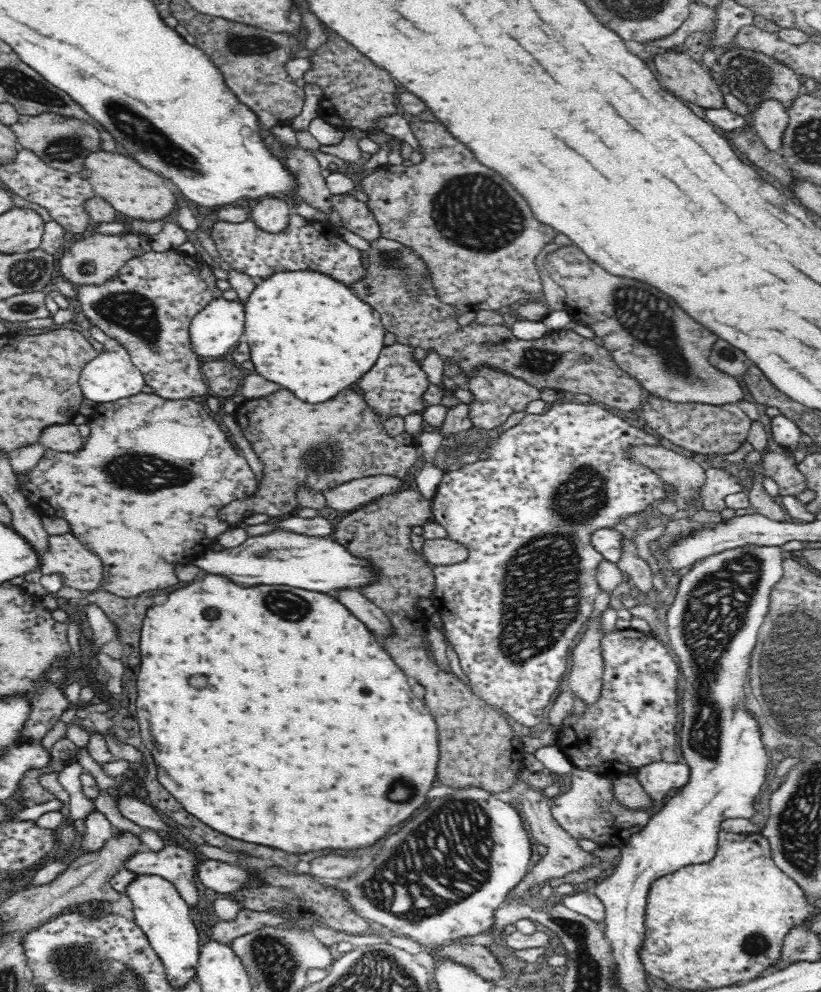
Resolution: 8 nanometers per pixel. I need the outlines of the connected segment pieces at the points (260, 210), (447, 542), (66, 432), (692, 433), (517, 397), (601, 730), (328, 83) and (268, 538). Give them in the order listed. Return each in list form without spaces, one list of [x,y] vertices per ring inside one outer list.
[[[264,196],[260,198],[258,204],[252,206],[252,220],[268,232],[280,232],[282,228],[286,228],[292,212],[294,212],[294,206],[286,202],[286,198]]]
[[[438,538],[438,540],[426,540],[424,544],[424,556],[428,562],[452,566],[462,564],[470,558],[470,548],[464,542],[452,540],[452,538]]]
[[[66,424],[66,426],[46,428],[40,444],[46,446],[48,450],[52,450],[52,452],[78,454],[84,448],[84,438],[80,436],[76,424]]]
[[[650,396],[640,410],[646,424],[650,424],[650,430],[658,432],[658,436],[668,438],[670,442],[682,446],[690,454],[702,454],[702,456],[734,454],[748,440],[752,428],[752,422],[740,410],[740,406],[732,404],[726,406],[684,404],[684,402],[666,402]]]
[[[480,370],[478,376],[474,376],[472,380],[468,380],[468,386],[466,390],[470,392],[470,402],[466,402],[466,406],[470,408],[468,412],[468,420],[472,426],[476,428],[484,428],[484,430],[492,430],[492,428],[500,428],[508,418],[510,414],[514,412],[524,412],[524,408],[530,404],[530,402],[536,402],[540,400],[542,392],[538,392],[536,388],[532,386],[526,386],[524,382],[516,380],[514,376],[508,376],[508,374],[500,374],[500,372],[494,372],[494,370]]]
[[[618,630],[602,634],[600,642],[600,662],[602,662],[602,696],[598,704],[582,718],[572,718],[570,728],[560,728],[558,746],[572,758],[574,768],[590,770],[608,778],[618,776],[620,772],[636,772],[642,766],[650,764],[678,764],[676,754],[676,690],[678,690],[678,666],[668,648],[658,640],[652,640],[650,634],[636,630]]]
[[[332,34],[332,40],[316,50],[316,56],[310,60],[314,68],[304,74],[302,82],[320,84],[324,88],[324,98],[320,104],[320,120],[326,120],[342,130],[360,128],[370,132],[370,120],[378,116],[394,116],[396,108],[390,108],[390,100],[398,90],[398,84],[390,74],[352,48],[344,38]]]
[[[272,526],[268,532],[250,536],[238,548],[222,552],[204,552],[196,558],[196,566],[230,576],[240,584],[288,584],[304,590],[324,592],[330,590],[364,590],[374,588],[382,580],[382,568],[370,556],[360,556],[358,552],[348,552],[346,544],[338,542],[334,536],[312,536],[306,532],[290,530],[288,526]]]

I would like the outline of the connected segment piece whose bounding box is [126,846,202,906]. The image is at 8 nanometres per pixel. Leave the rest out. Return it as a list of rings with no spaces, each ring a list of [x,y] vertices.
[[[164,846],[158,852],[140,852],[134,858],[130,858],[130,864],[126,870],[140,872],[144,876],[158,876],[162,880],[168,880],[176,886],[178,894],[194,906],[196,902],[196,888],[194,888],[194,876],[198,874],[200,858],[194,850],[186,850],[182,846]]]

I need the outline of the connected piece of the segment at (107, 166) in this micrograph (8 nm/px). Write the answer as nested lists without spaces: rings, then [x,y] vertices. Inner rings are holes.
[[[102,148],[88,152],[88,156],[84,158],[84,168],[80,172],[92,186],[94,192],[104,198],[106,202],[110,202],[118,212],[126,214],[128,218],[134,220],[164,220],[166,216],[170,216],[170,212],[176,206],[176,198],[174,198],[174,188],[172,184],[158,176],[154,170],[144,168],[138,160],[134,160],[132,156],[128,156],[126,152],[104,152]]]

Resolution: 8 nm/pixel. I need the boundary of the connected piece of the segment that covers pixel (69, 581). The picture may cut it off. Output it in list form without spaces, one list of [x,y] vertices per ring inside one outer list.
[[[72,532],[64,536],[52,536],[50,538],[50,554],[44,554],[38,558],[36,568],[44,576],[62,572],[66,578],[66,586],[82,590],[84,594],[94,594],[102,590],[104,580],[104,566],[98,556],[88,552],[74,536]]]

